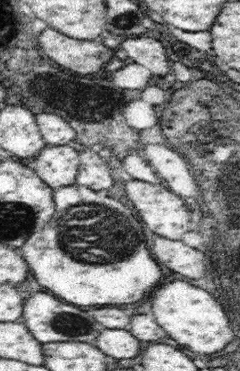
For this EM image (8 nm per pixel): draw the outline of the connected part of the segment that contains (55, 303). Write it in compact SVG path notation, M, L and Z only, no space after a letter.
M35 292L25 296L25 306L23 306L23 318L21 322L29 328L29 332L39 340L39 344L63 344L63 342L89 342L93 344L95 338L105 330L93 316L91 312L83 312L71 304L61 302L59 298L51 296L51 292Z

